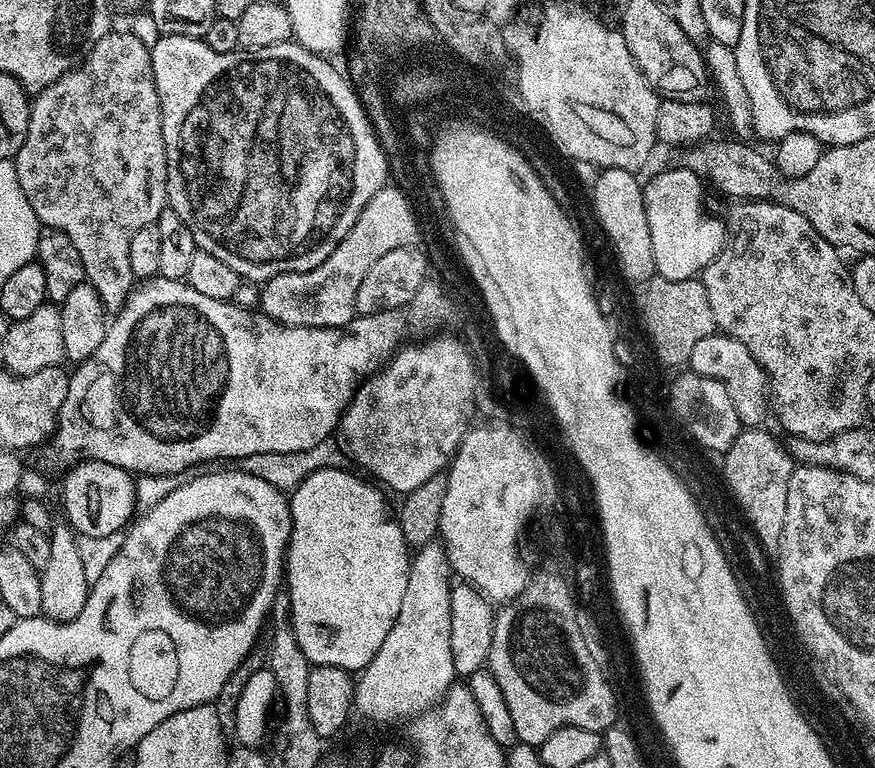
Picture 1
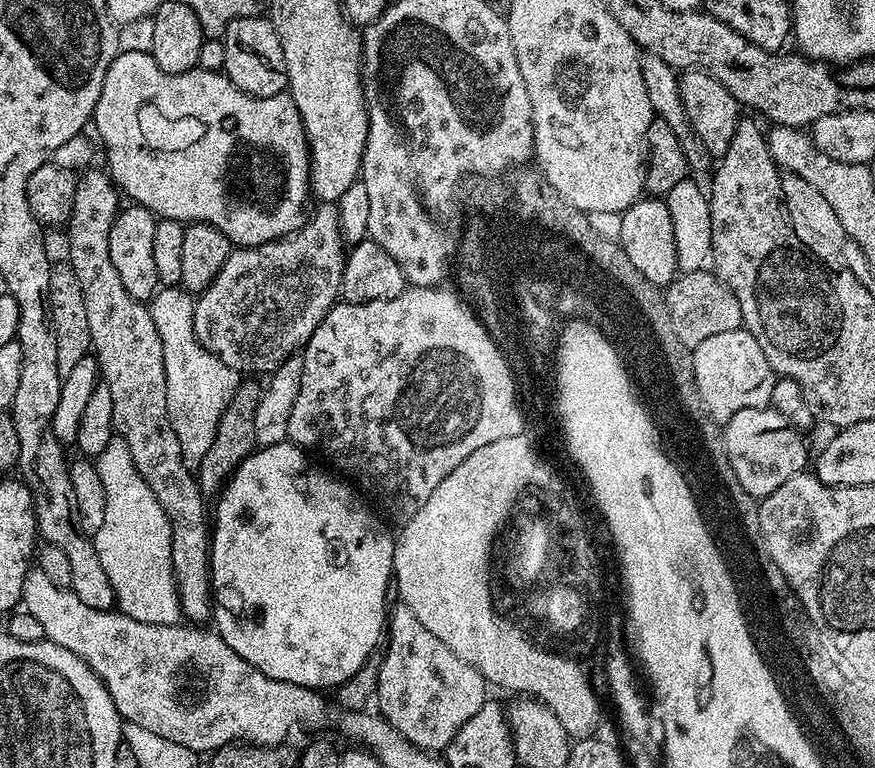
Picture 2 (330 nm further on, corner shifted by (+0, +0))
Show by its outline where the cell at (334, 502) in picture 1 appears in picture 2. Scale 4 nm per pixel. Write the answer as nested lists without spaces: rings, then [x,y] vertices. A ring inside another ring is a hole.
[[[285,442],[283,444],[266,445],[264,447],[257,447],[256,451],[252,455],[247,456],[242,463],[236,465],[236,471],[232,473],[232,476],[224,485],[216,504],[216,521],[211,521],[210,524],[210,579],[212,581],[212,595],[214,597],[214,603],[212,604],[211,619],[216,620],[214,624],[215,631],[220,633],[220,636],[226,642],[226,646],[230,646],[232,650],[242,658],[246,658],[246,662],[250,662],[252,666],[258,670],[262,670],[262,674],[266,674],[270,678],[275,680],[281,680],[282,682],[290,682],[291,684],[297,684],[298,686],[306,686],[307,688],[315,688],[317,690],[336,690],[340,685],[347,682],[348,679],[354,674],[358,673],[359,668],[367,660],[367,656],[381,643],[382,637],[386,632],[386,608],[384,612],[384,599],[388,596],[388,588],[390,592],[390,585],[394,580],[394,573],[392,571],[392,559],[396,553],[396,545],[394,543],[393,533],[388,533],[382,525],[376,521],[376,516],[347,488],[349,485],[345,483],[343,479],[335,480],[332,476],[327,476],[320,468],[315,468],[306,455],[305,449],[297,448],[295,444],[291,442]]]

